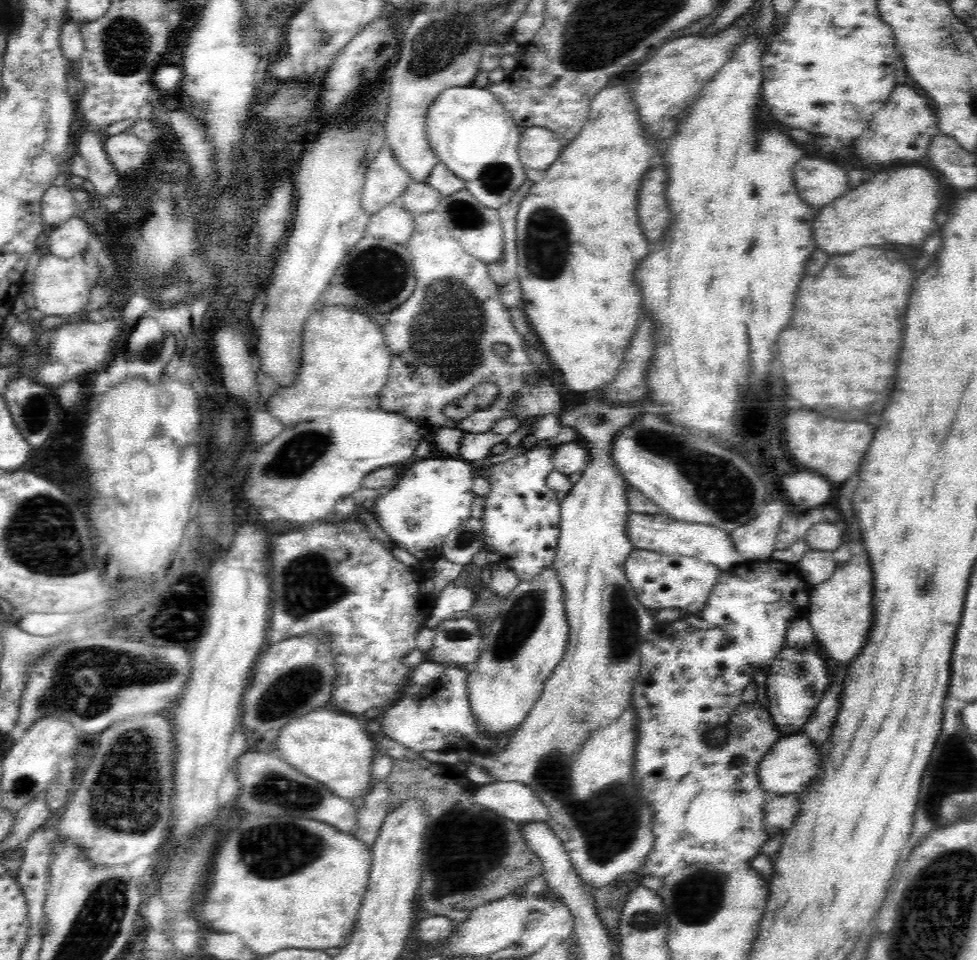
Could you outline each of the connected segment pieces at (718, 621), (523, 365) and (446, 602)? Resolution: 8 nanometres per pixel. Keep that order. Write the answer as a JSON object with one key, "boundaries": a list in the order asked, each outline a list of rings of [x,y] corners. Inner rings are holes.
{"boundaries":[[[[768,558],[766,562],[744,562],[730,570],[722,570],[718,584],[710,592],[710,600],[700,618],[712,622],[726,632],[728,638],[738,638],[740,644],[750,642],[746,662],[754,668],[770,670],[772,660],[782,652],[788,626],[794,618],[804,616],[810,604],[812,586],[800,578],[796,564],[784,564]]],[[[436,210],[416,216],[416,230],[412,238],[406,242],[406,248],[412,256],[418,286],[414,294],[406,300],[406,304],[402,304],[390,314],[390,322],[384,326],[386,346],[392,352],[392,368],[388,374],[388,382],[380,392],[380,408],[388,412],[400,412],[402,416],[412,418],[412,422],[428,430],[452,428],[468,434],[492,432],[498,420],[512,416],[512,402],[518,398],[526,380],[530,384],[538,384],[538,368],[528,356],[524,340],[510,320],[510,310],[504,308],[504,304],[500,302],[500,286],[490,278],[486,270],[488,262],[472,258],[472,254],[468,254],[462,248],[462,244],[452,236],[444,218]],[[498,342],[510,346],[512,350],[510,356],[500,358],[494,354],[494,344]],[[480,382],[498,384],[500,386],[498,400],[494,400],[488,408],[474,410],[460,422],[448,418],[444,414],[444,408],[448,408],[458,398],[470,394],[472,388],[478,386]]],[[[448,582],[446,588],[440,592],[440,598],[434,602],[434,608],[428,614],[426,628],[436,630],[444,620],[454,618],[456,612],[474,612],[478,592],[470,590],[466,586],[456,586],[454,582]]]]}

